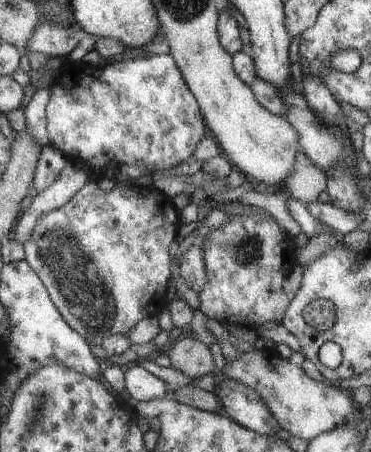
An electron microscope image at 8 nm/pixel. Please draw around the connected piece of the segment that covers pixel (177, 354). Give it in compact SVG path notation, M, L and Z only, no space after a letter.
M185 338L175 342L169 350L171 367L181 370L191 378L201 378L214 369L213 354L205 343Z

